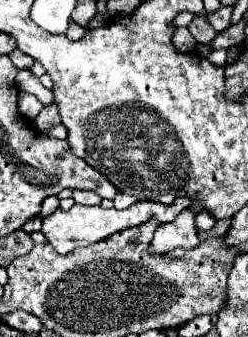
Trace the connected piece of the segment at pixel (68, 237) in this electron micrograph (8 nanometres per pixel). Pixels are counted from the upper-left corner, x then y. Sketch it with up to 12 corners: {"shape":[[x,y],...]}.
{"shape":[[191,199],[129,209],[73,205],[43,219],[49,243],[67,255],[143,225],[171,223]]}

